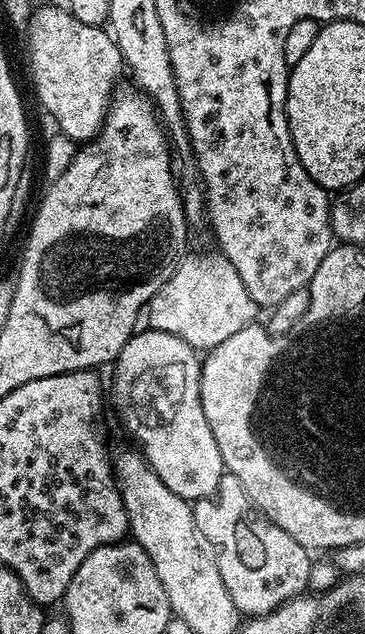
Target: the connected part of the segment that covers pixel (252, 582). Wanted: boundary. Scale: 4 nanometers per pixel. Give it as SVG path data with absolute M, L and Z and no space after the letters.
M228 482L214 496L195 501L198 530L206 534L212 555L218 562L218 574L234 598L234 606L245 617L264 616L308 588L313 557L286 530L274 526L252 504L243 488Z

